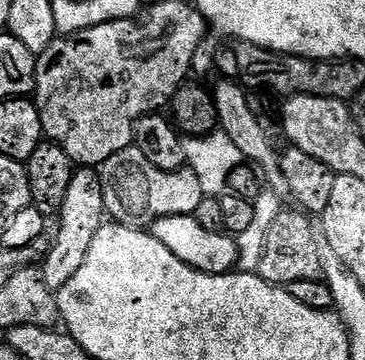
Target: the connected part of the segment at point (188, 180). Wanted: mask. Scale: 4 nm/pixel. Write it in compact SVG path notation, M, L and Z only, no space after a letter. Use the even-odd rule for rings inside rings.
M136 145L123 149L123 153L115 153L99 168L105 210L113 215L118 224L127 227L144 228L152 225L158 219L172 215L196 215L199 201L207 198L203 185L199 185L199 177L188 169L179 171L164 171L155 169L147 157Z

